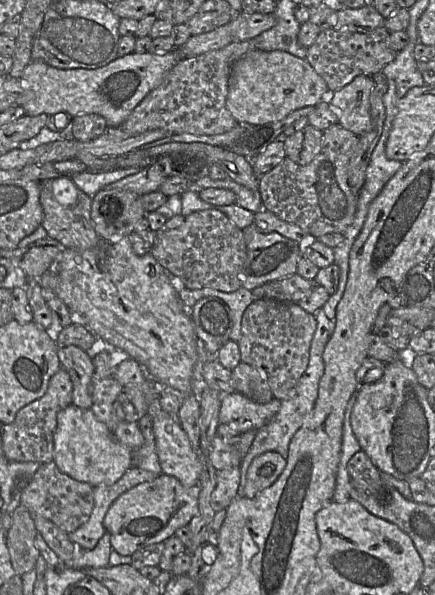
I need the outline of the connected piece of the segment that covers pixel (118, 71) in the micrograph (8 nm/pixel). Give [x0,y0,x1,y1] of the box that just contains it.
[20,48,179,128]

